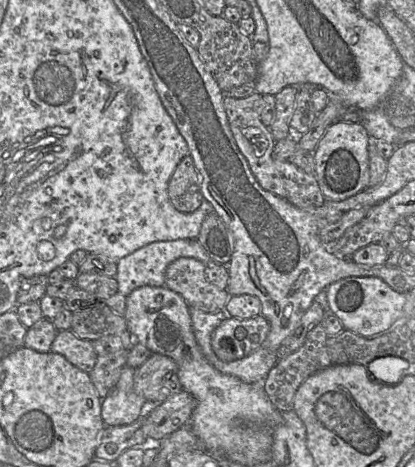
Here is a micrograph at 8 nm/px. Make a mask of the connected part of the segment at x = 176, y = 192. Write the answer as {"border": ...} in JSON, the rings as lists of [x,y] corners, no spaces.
{"border":[[[190,154],[174,170],[168,183],[168,195],[172,205],[183,213],[194,212],[202,204],[200,176]]]}

